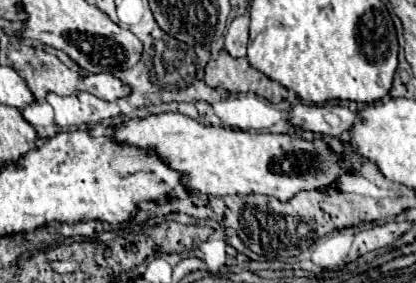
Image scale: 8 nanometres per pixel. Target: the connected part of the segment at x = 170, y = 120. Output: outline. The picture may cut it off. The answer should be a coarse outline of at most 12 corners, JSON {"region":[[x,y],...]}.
{"region":[[129,118],[113,142],[155,152],[203,194],[333,186],[347,166],[321,142]]}

